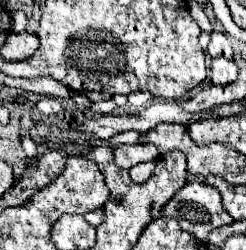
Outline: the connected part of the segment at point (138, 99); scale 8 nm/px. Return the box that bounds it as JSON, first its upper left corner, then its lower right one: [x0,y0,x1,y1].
[127,91,152,111]

